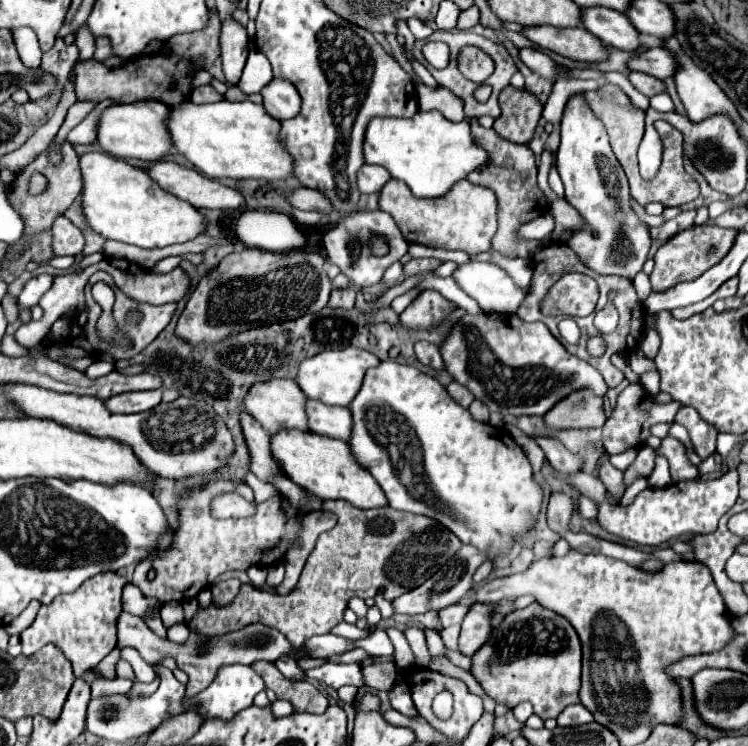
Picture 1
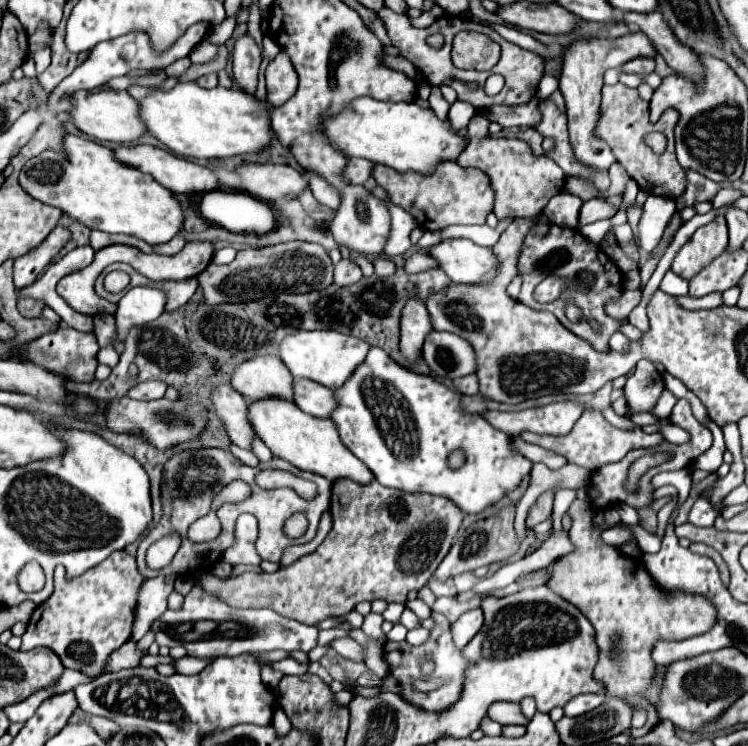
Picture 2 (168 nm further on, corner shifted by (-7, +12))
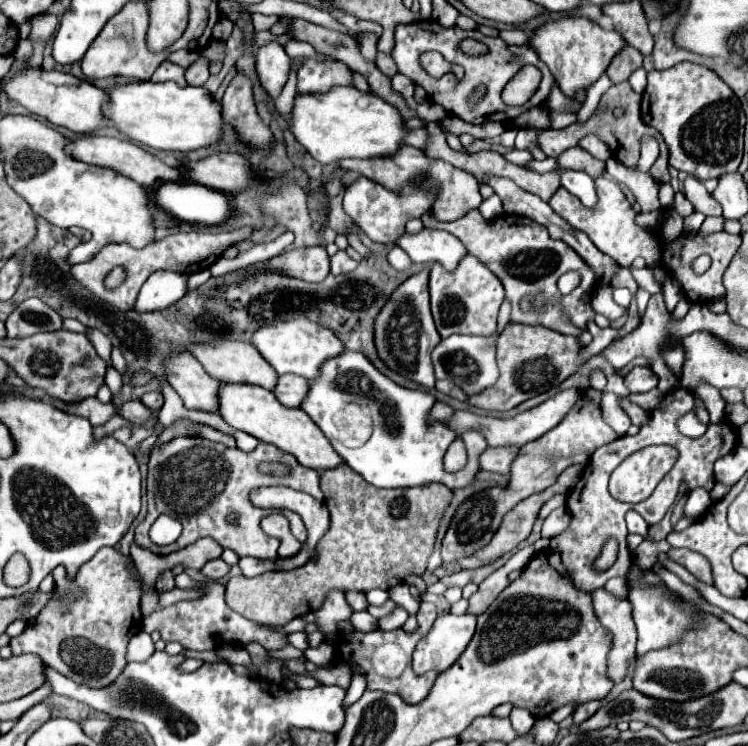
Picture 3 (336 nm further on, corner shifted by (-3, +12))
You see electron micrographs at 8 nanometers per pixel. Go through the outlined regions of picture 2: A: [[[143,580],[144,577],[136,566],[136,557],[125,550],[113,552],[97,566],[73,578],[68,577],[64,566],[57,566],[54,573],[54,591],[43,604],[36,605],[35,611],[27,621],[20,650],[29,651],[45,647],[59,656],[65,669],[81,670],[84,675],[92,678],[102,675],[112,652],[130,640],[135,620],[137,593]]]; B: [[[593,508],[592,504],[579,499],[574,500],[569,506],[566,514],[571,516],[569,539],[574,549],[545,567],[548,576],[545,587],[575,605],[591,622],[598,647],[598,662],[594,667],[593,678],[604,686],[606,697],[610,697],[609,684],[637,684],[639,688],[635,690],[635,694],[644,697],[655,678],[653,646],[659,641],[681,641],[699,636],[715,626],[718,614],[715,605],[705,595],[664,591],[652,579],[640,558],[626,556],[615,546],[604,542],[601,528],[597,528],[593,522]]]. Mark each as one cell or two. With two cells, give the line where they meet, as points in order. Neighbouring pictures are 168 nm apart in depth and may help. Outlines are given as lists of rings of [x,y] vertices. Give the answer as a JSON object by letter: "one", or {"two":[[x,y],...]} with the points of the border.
{"A":"one","B":"one"}

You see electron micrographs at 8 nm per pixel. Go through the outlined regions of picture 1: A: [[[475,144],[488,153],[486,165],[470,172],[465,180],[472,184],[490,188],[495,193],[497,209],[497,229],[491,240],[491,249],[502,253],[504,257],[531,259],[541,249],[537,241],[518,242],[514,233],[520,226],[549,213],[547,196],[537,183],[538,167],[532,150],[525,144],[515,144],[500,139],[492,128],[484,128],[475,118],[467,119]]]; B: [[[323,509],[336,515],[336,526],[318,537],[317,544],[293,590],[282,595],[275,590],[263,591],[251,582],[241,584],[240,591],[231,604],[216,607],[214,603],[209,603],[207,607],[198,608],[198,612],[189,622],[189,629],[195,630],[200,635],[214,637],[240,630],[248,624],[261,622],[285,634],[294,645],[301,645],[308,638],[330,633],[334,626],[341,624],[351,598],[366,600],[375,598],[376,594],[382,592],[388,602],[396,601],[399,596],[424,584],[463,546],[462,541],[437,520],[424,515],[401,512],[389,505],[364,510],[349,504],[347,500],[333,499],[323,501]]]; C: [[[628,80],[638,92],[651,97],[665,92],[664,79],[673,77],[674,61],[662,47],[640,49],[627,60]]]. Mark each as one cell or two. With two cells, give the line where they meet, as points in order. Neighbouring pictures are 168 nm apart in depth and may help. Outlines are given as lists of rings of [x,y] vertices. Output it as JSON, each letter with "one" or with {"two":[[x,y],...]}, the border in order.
{"A":"one","B":"one","C":{"two":[[628,72],[630,70],[641,71],[654,75],[663,81]]}}

